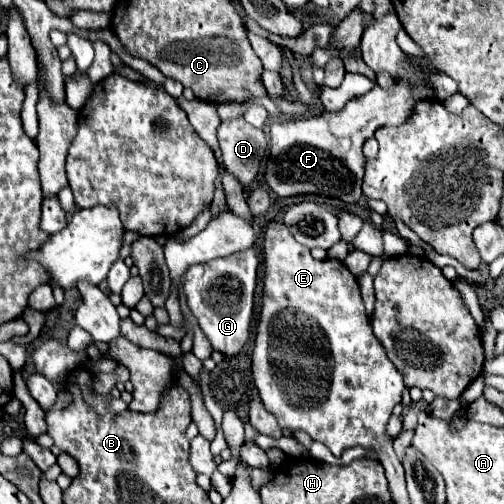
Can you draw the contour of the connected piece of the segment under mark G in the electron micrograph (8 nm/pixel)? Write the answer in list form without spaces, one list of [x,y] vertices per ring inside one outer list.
[[[247,248],[243,252],[235,252],[225,258],[217,258],[205,264],[195,264],[187,270],[187,278],[185,278],[187,304],[193,316],[197,318],[201,330],[209,338],[213,350],[219,350],[225,356],[235,356],[249,340],[257,266],[259,260],[255,250]]]

